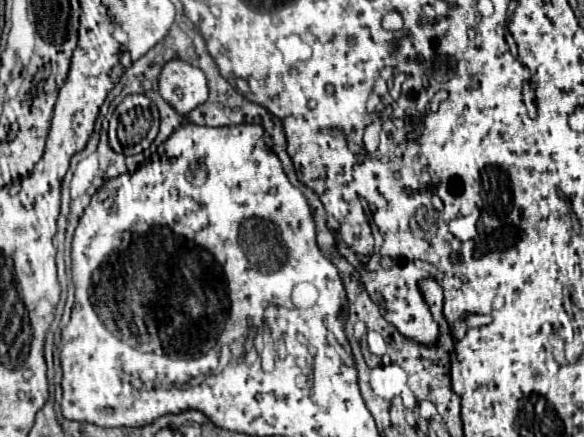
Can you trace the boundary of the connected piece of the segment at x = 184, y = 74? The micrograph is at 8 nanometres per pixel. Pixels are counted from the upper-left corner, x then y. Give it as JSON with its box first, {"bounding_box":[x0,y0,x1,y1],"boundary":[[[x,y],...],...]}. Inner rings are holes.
{"bounding_box":[158,58,206,114],"boundary":[[[172,58],[162,66],[158,92],[176,112],[186,114],[206,102],[206,78],[196,66]]]}

